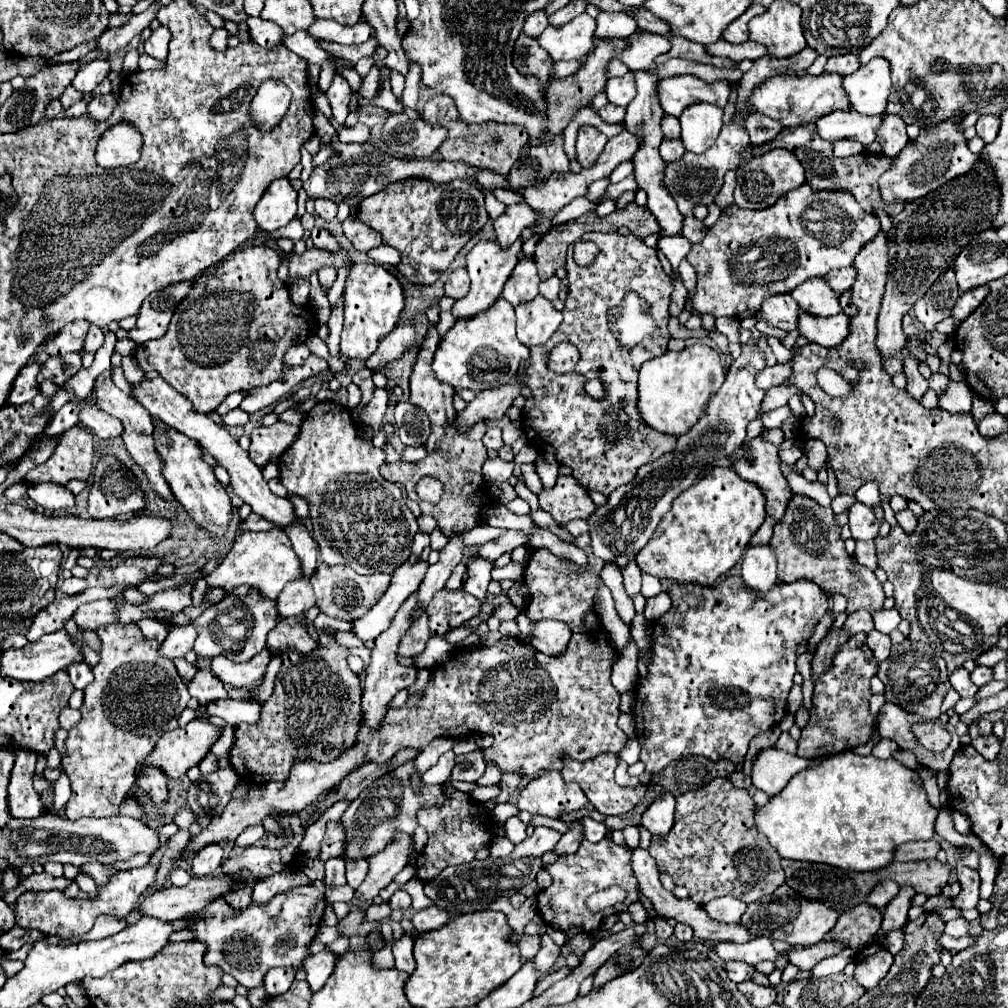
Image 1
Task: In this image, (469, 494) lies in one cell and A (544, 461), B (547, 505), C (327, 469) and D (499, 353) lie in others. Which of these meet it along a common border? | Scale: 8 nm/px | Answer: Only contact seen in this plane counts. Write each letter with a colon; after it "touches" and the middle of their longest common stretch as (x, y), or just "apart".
A: apart
B: apart
C: touches (386, 478)
D: touches (435, 373)

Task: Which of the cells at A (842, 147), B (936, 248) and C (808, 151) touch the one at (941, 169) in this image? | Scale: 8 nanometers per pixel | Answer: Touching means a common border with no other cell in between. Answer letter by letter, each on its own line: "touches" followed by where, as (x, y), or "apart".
A: apart
B: touches (945, 183)
C: touches (879, 187)

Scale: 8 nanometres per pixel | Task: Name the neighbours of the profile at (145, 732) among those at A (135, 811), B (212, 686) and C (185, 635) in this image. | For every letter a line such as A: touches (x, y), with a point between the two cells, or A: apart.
A: touches (119, 804)
B: touches (188, 690)
C: touches (163, 655)

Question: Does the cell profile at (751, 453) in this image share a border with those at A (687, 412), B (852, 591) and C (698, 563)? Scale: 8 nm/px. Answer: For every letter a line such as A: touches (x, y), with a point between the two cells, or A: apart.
A: apart
B: touches (786, 511)
C: touches (756, 485)

